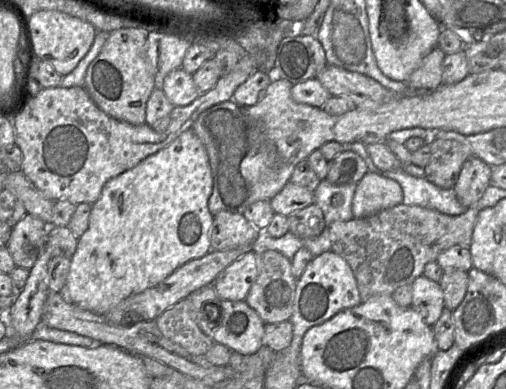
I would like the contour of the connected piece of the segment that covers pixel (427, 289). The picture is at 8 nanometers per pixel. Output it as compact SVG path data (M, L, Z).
M421 275L411 285L411 307L421 315L427 325L432 327L445 308L440 284Z

